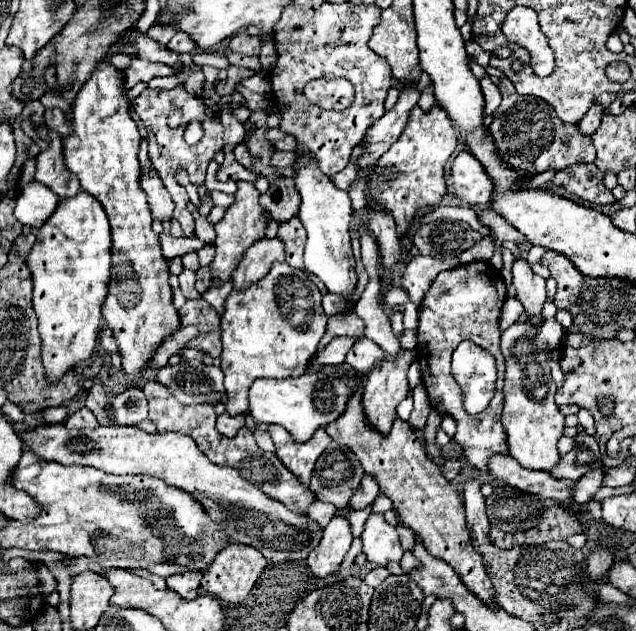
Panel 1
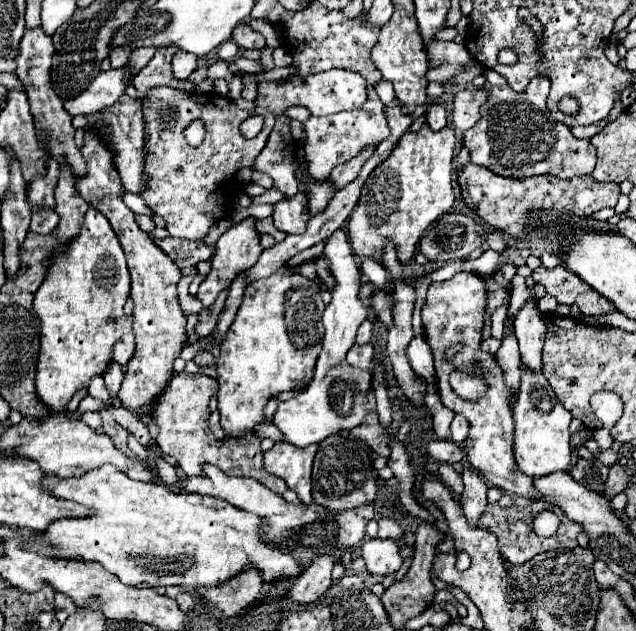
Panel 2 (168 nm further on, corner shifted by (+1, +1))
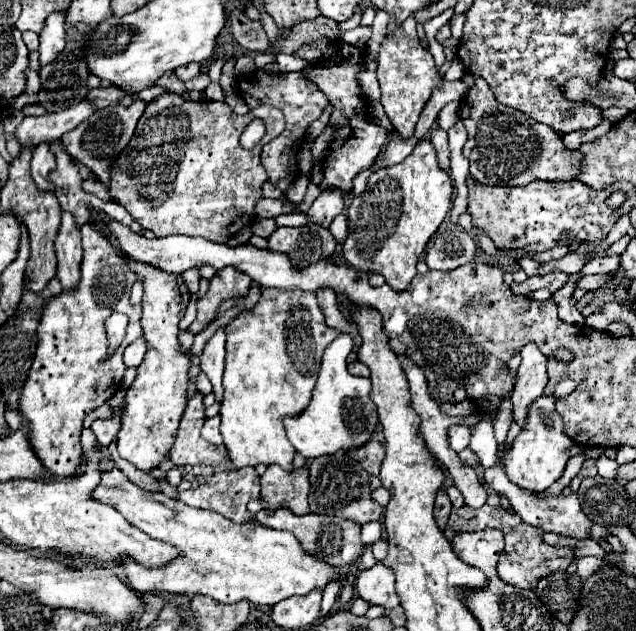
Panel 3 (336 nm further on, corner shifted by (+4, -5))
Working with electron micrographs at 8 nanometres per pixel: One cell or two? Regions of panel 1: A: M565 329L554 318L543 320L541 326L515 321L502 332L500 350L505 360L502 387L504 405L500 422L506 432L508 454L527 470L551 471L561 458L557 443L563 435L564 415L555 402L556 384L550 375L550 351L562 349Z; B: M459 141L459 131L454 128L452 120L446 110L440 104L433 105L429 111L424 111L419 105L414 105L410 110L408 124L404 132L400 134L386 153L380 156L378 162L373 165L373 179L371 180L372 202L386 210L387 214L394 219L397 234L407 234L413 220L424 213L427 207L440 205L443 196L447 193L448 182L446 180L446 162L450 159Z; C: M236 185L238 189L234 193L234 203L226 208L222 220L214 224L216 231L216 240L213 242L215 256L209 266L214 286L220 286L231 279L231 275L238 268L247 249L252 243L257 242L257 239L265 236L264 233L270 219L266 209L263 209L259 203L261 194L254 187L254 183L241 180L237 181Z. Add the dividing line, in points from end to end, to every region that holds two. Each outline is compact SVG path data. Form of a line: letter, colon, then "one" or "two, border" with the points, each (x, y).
A: one
B: one
C: one

